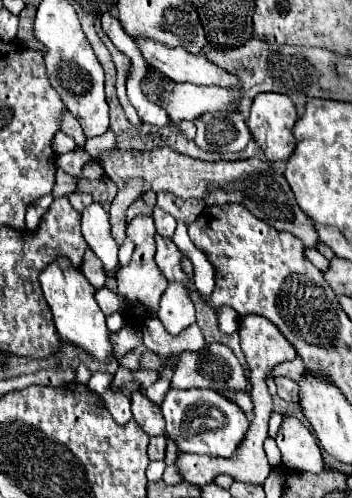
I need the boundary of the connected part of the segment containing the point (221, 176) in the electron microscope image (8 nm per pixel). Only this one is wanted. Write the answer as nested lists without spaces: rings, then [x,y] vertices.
[[[157,146],[145,152],[111,148],[95,160],[103,166],[107,178],[111,178],[119,188],[119,194],[109,208],[111,236],[117,242],[117,246],[121,246],[125,240],[127,224],[123,224],[123,220],[127,216],[127,208],[131,206],[131,202],[135,202],[143,192],[151,188],[155,192],[175,194],[183,200],[189,200],[189,198],[205,200],[207,206],[223,206],[223,204],[235,204],[235,202],[243,204],[259,220],[265,220],[277,230],[287,230],[299,240],[303,240],[307,248],[315,248],[317,234],[315,234],[315,228],[311,226],[309,216],[297,206],[287,180],[279,172],[275,172],[269,162],[263,162],[259,158],[237,160],[237,162],[223,162],[223,160],[203,162],[203,160],[185,156],[181,152],[175,152],[169,146],[163,146],[163,148]]]

